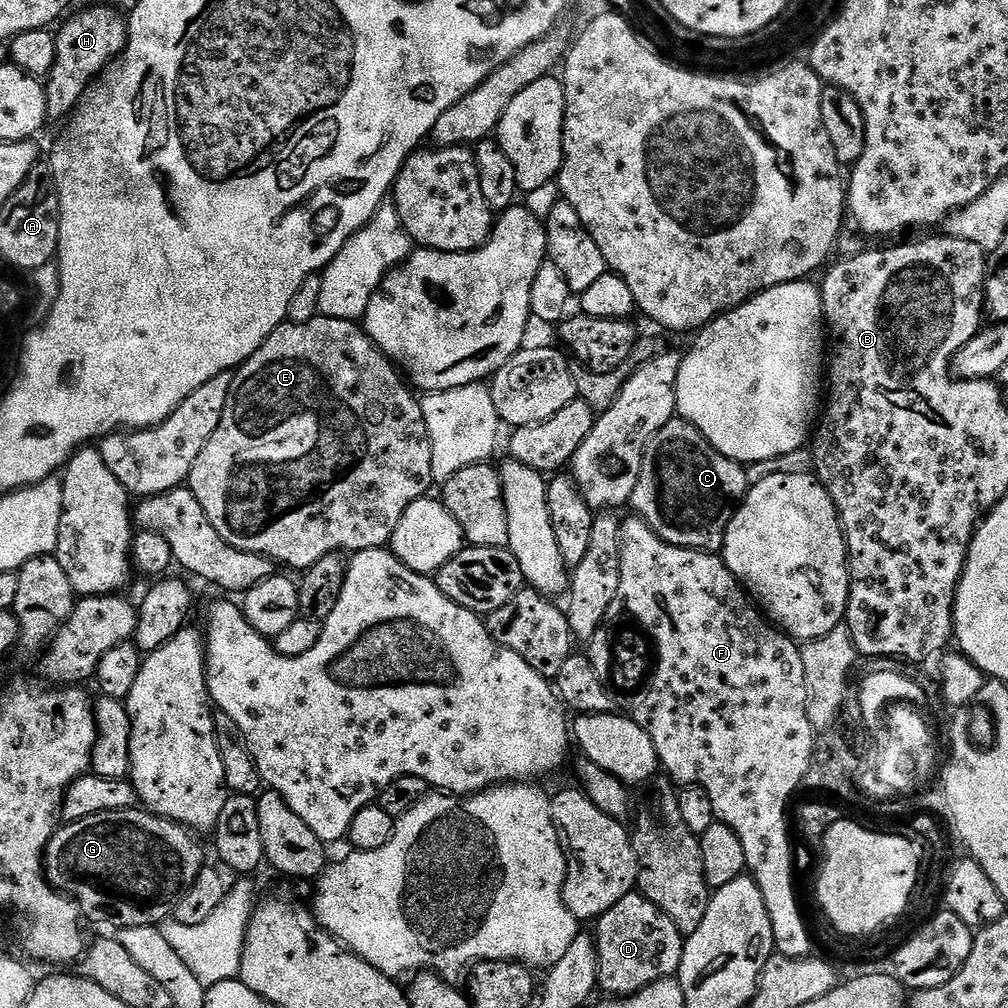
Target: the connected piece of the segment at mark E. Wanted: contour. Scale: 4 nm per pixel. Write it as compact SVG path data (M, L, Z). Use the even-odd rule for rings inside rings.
M319 314L310 322L280 324L266 338L266 342L262 342L260 349L235 369L230 394L226 398L226 410L222 410L222 422L218 422L218 430L210 434L210 442L202 446L202 454L198 454L194 470L190 470L186 481L187 488L194 498L198 498L202 510L206 510L210 526L214 526L214 530L218 530L218 534L222 534L230 546L240 552L268 556L277 565L285 564L288 568L299 570L314 566L318 558L326 558L326 554L331 552L355 554L391 545L394 530L398 522L402 522L402 514L406 514L406 506L415 500L425 499L429 495L428 487L433 487L433 484L432 447L417 393L406 383L397 365L381 352L357 321Z

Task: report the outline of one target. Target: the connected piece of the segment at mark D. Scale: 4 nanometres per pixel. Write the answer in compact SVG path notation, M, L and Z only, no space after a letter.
M639 890L626 893L618 902L614 902L614 906L610 906L610 910L606 910L606 914L599 916L594 924L594 935L598 954L598 988L609 997L633 996L638 990L659 980L675 977L680 971L686 939L684 933L658 905L647 900Z

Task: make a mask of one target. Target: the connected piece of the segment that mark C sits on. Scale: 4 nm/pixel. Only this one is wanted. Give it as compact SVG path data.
M673 418L661 430L654 441L654 452L655 448L656 480L660 483L659 527L664 531L664 540L679 548L699 548L705 552L723 549L726 530L748 494L749 469L726 458L683 418Z

